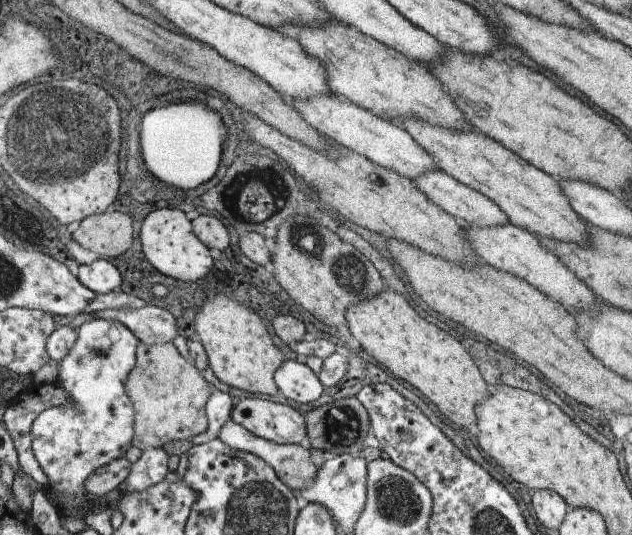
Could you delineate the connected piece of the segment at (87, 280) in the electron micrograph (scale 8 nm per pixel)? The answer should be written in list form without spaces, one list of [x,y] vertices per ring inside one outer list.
[[[98,258],[90,265],[80,264],[77,277],[82,285],[94,290],[96,294],[107,294],[122,288],[120,271],[107,261],[106,258]]]

